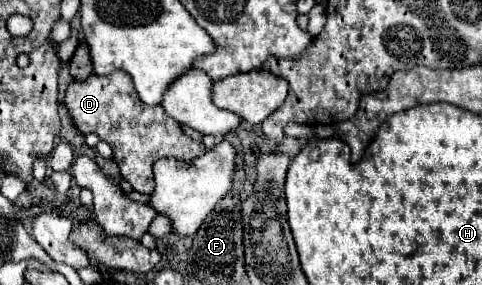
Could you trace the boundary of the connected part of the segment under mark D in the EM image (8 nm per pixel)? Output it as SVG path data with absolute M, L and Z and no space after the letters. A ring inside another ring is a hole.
M113 72L105 78L91 74L85 82L71 82L67 92L65 92L65 108L69 110L69 116L73 118L73 124L81 134L91 134L95 132L101 140L105 140L113 148L113 160L117 162L121 176L133 186L133 190L141 194L151 194L153 192L153 162L157 158L179 158L179 160L193 160L205 152L203 142L193 142L189 136L181 132L181 126L161 110L161 106L145 106L139 98L137 92L133 90L133 82L125 72Z

